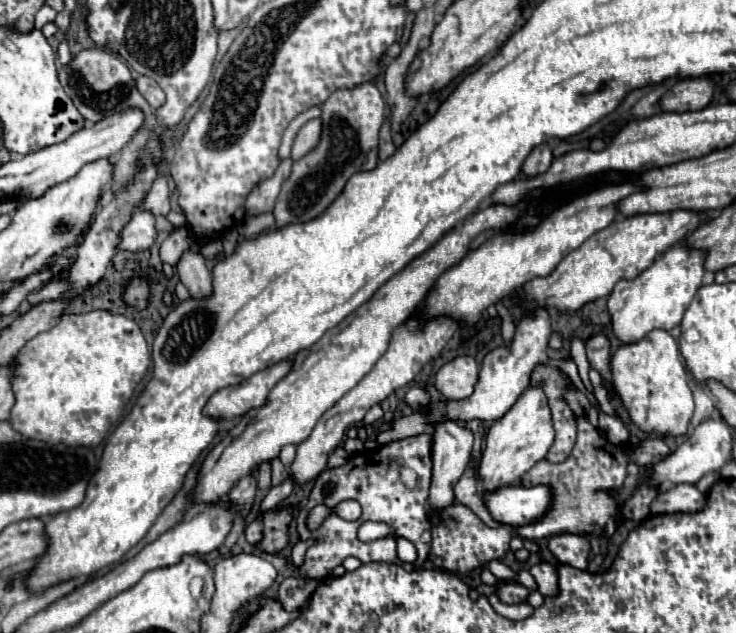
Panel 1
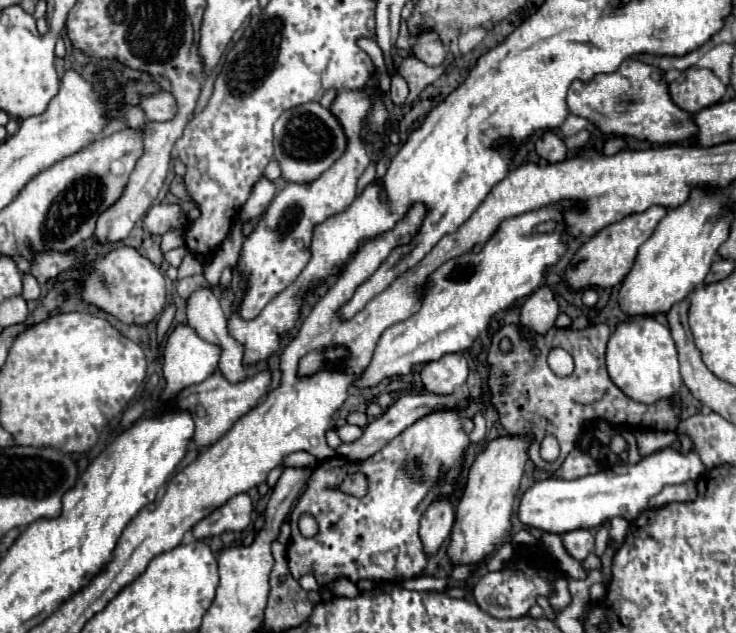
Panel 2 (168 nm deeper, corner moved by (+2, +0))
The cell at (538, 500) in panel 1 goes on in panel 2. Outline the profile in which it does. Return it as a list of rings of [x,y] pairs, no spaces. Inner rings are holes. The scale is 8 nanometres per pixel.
[[[666,448],[644,456],[634,466],[616,464],[576,480],[540,480],[524,492],[518,508],[518,518],[526,526],[538,528],[542,532],[554,532],[560,536],[578,528],[602,526],[614,516],[622,516],[628,522],[632,522],[648,508],[648,500],[656,496],[666,484],[682,484],[688,480],[696,480],[704,470],[706,468],[702,466],[694,450],[688,456],[684,456],[674,448]]]

